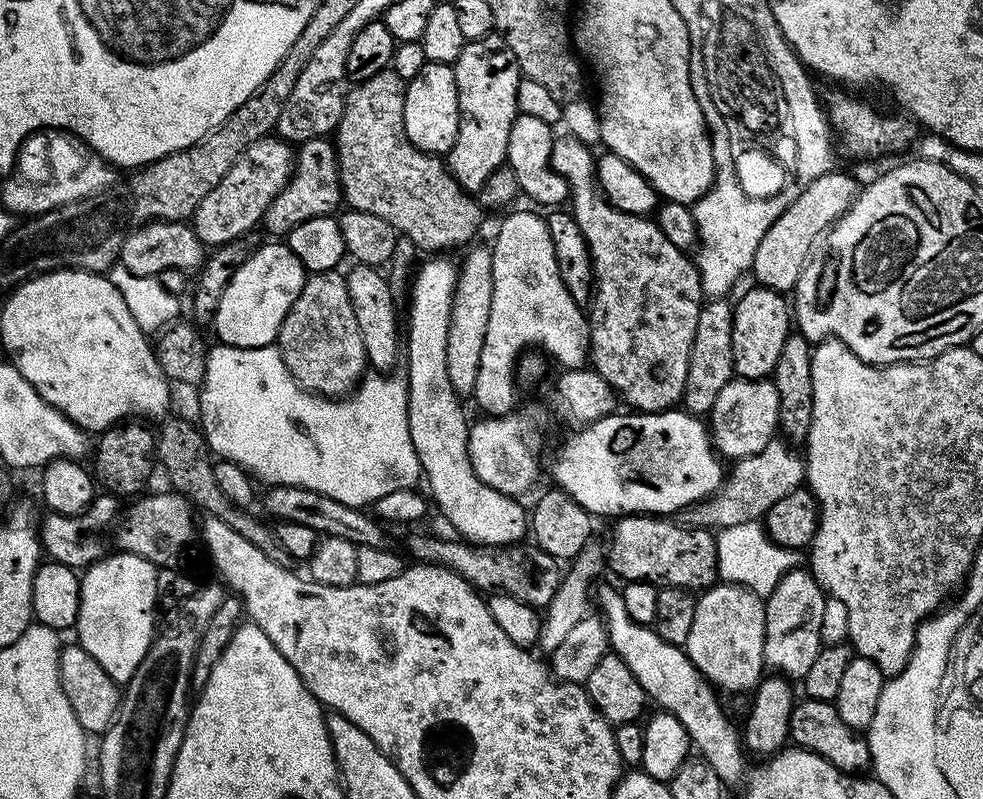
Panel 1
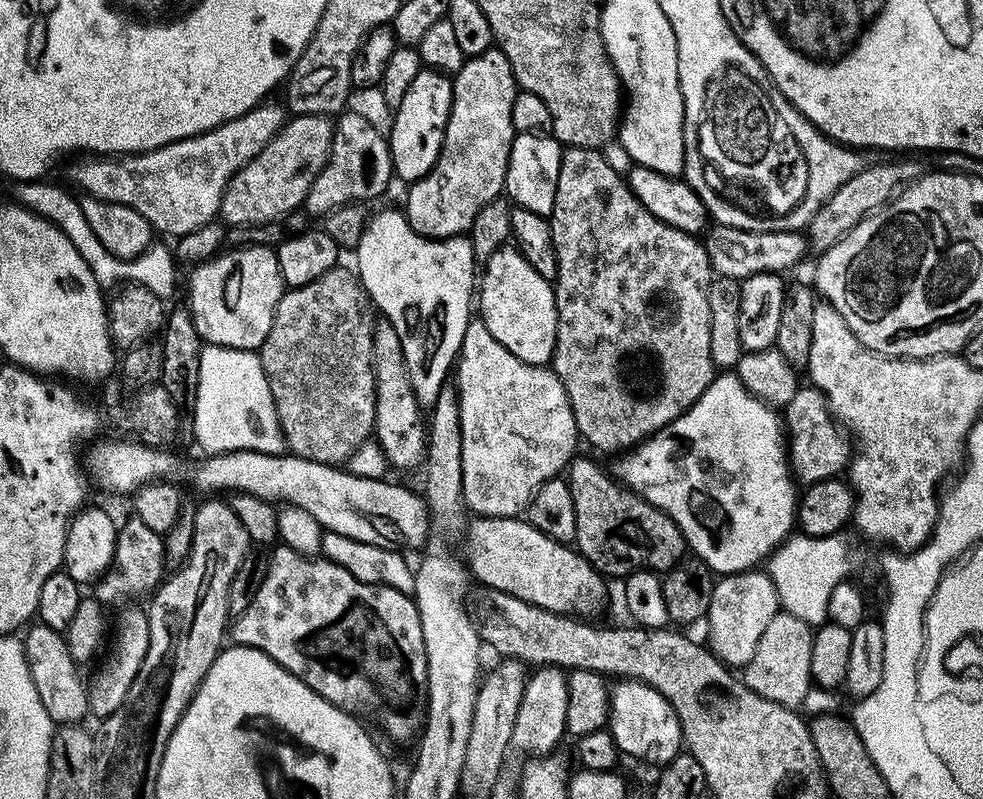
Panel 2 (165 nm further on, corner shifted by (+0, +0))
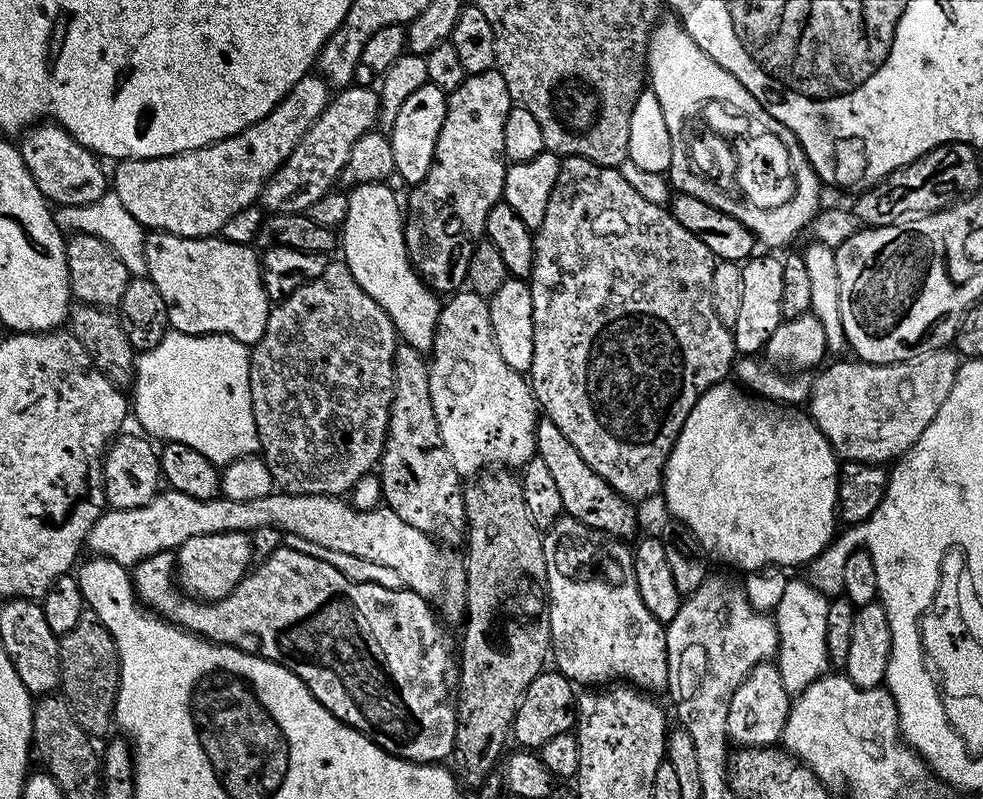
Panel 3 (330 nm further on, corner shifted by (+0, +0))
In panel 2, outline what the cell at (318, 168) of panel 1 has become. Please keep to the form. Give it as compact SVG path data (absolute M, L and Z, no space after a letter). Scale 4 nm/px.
M345 110L335 117L326 166L314 178L314 186L310 186L302 208L309 217L323 218L347 204L378 199L393 180L392 147L388 145L387 135L380 133L362 113Z

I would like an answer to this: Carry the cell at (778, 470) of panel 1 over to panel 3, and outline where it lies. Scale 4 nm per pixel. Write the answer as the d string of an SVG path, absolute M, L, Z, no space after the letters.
M945 346L927 352L915 360L903 360L893 364L865 364L852 360L840 360L832 365L829 363L819 369L816 374L818 376L815 375L812 380L806 411L818 426L818 430L822 430L841 461L857 460L863 464L884 466L907 456L926 430L926 426L934 422L934 414L942 410L942 402L946 402L946 394L950 394L954 386L962 357L959 352Z

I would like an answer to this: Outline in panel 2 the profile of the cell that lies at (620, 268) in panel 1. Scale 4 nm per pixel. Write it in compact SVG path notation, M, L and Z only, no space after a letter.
M565 147L560 154L558 170L558 190L554 190L554 206L550 217L552 241L556 251L556 309L558 310L558 330L556 345L550 367L566 386L570 406L574 410L576 431L588 444L593 444L600 452L623 453L674 422L682 413L687 412L694 402L711 386L718 369L710 358L710 301L706 294L714 278L712 263L706 254L703 243L693 233L683 232L650 214L638 198L628 189L627 179L621 173L610 170L603 151L594 148Z

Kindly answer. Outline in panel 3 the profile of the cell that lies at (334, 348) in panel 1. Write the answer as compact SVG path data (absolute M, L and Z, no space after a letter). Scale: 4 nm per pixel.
M343 262L325 263L322 274L318 274L318 278L306 282L306 286L298 286L298 290L294 290L294 294L279 301L269 311L266 330L262 334L262 338L250 348L248 385L250 386L250 402L256 423L256 433L260 443L258 452L270 470L273 485L279 491L290 494L343 497L345 494L351 493L352 489L356 487L356 483L379 465L380 457L384 454L384 443L388 437L390 406L396 389L394 354L397 343L398 337L394 322L390 322L386 310L382 310L382 306L378 306L378 302L374 302L374 298L370 298L370 294L366 294L366 290L362 290L362 286L358 286L358 282L354 282L354 274L350 274L350 270Z

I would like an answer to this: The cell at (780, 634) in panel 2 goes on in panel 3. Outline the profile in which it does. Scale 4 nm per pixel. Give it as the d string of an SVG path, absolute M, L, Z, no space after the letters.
M765 662L754 666L750 674L734 690L734 698L730 698L728 711L729 741L744 740L748 746L772 746L784 735L784 726L788 711L792 709L792 700L786 686L782 686L782 674L775 663Z

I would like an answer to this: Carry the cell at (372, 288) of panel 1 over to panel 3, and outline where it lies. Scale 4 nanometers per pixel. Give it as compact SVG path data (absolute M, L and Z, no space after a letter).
M397 343L394 354L396 389L378 475L383 503L392 508L402 522L410 522L410 526L423 532L437 534L448 532L451 528L463 529L466 517L462 477L458 470L454 470L454 462L450 462L446 446L442 446L438 418L434 418L434 402L430 402L429 367L429 361L421 352L414 350L414 346Z

